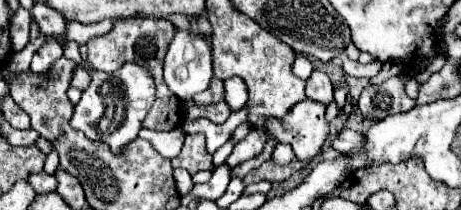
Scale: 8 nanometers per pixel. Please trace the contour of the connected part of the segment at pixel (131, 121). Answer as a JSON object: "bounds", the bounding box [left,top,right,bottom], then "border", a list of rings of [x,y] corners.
{"bounds":[71,62,155,152],"border":[[[125,62],[113,74],[95,72],[95,70],[89,70],[89,74],[91,74],[91,84],[87,90],[83,90],[83,96],[75,106],[71,126],[85,132],[87,138],[105,142],[113,148],[113,152],[119,152],[121,146],[137,138],[137,132],[141,130],[141,122],[145,120],[147,112],[155,102],[155,82],[151,70],[135,62]]]}

